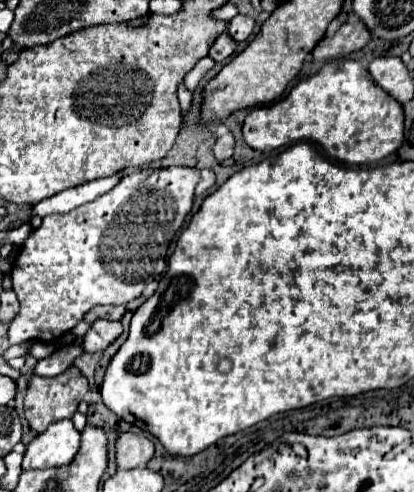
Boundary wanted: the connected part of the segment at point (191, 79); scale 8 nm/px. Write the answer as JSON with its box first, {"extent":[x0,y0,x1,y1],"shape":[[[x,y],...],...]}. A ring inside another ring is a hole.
{"extent":[184,56,214,92],"shape":[[[206,56],[206,58],[202,58],[188,74],[186,74],[186,78],[184,78],[184,84],[186,84],[186,88],[190,90],[190,92],[194,92],[196,90],[196,86],[198,86],[198,82],[204,78],[204,74],[210,70],[214,66],[214,60],[210,58],[210,56]]]}

